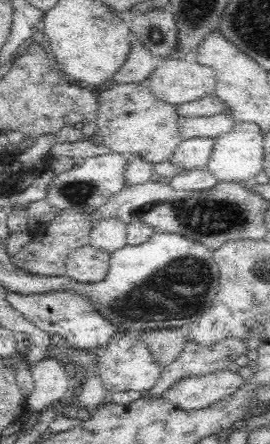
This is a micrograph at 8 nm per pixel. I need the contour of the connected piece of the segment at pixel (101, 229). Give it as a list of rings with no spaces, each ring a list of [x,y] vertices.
[[[115,217],[102,220],[90,231],[90,246],[113,254],[127,244],[127,227],[127,224]]]

